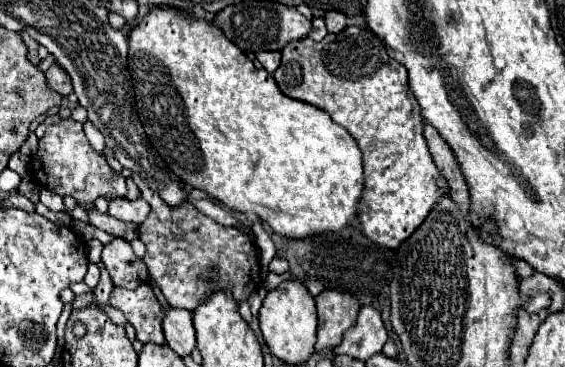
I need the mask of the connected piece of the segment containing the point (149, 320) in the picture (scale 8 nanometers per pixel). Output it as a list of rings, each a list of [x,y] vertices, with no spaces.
[[[139,284],[135,290],[127,288],[113,288],[109,304],[119,308],[125,318],[133,324],[137,332],[137,340],[145,342],[155,342],[155,344],[165,344],[163,336],[163,310],[153,296],[153,290],[149,284]]]

